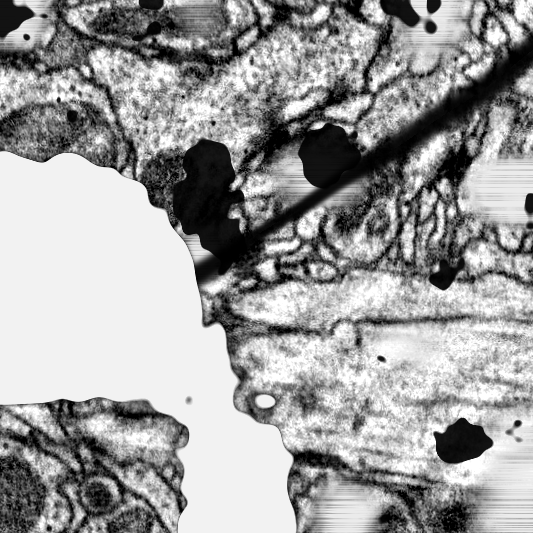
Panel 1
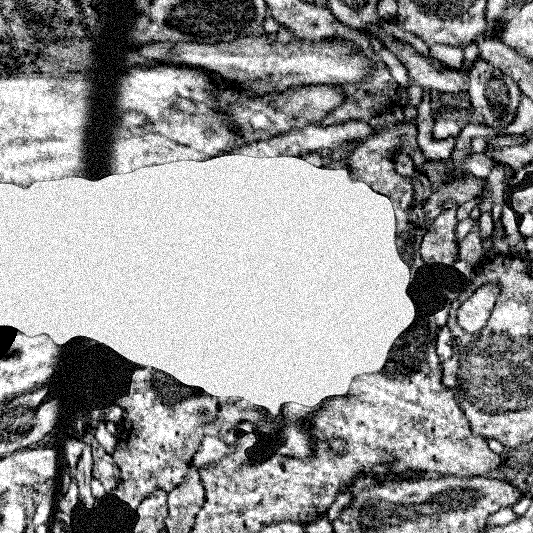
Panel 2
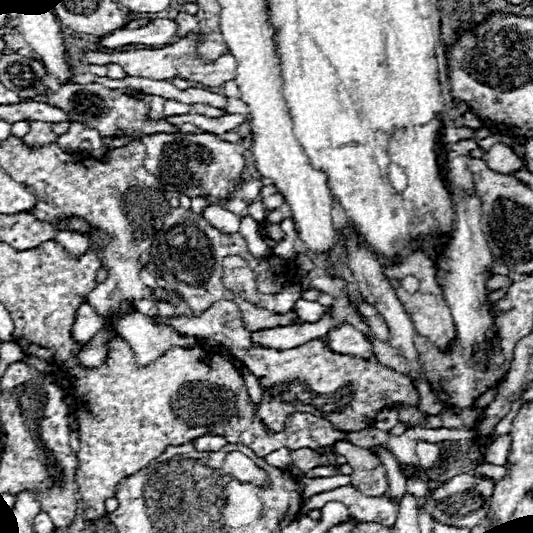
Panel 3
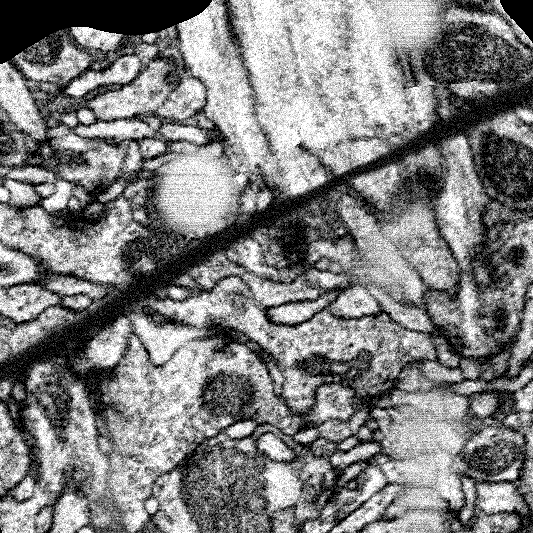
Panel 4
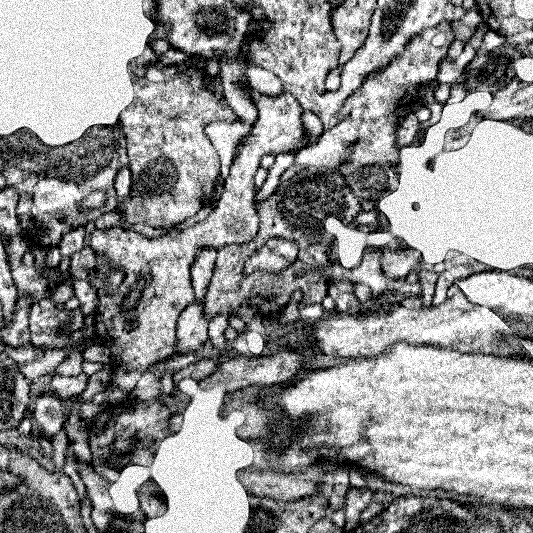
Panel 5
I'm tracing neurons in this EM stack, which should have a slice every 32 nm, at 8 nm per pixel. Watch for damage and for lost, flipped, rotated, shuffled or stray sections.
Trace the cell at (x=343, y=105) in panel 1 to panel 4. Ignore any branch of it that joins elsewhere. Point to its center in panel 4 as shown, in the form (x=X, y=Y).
(x=75, y=301)

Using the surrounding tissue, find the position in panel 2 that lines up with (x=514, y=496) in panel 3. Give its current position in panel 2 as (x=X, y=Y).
(x=495, y=47)

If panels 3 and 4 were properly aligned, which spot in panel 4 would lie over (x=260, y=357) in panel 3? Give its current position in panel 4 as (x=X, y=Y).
(x=276, y=334)

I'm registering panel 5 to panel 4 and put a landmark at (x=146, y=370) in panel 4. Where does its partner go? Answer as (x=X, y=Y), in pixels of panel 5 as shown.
(x=210, y=115)

